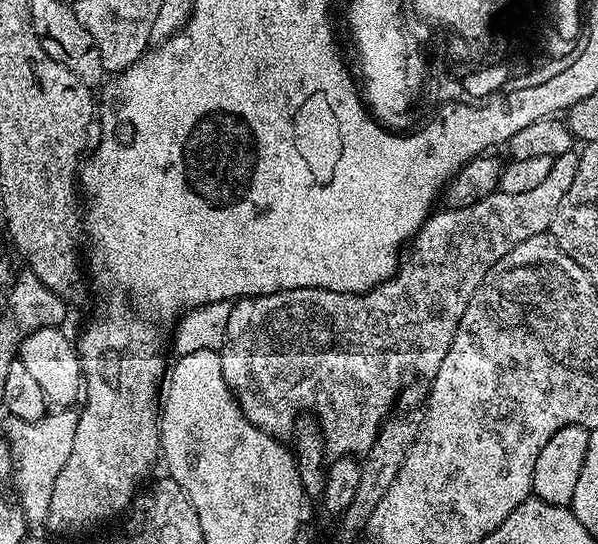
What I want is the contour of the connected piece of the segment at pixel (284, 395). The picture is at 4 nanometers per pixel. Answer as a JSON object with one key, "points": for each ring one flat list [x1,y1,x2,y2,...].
{"points":[[577,150,559,155,552,165,552,173,548,173,548,177,544,177,544,181,540,181,540,185,536,185,536,189,531,189,528,193,504,193,497,190,494,194,484,197,484,201,476,201,476,205,468,205,464,209,446,207,435,210,420,230,414,234,409,246,405,248,398,264,398,270,386,282,376,285,371,291,363,291,360,295,353,295,352,293,336,293,319,287,297,287,287,291,277,291,271,295,252,295,237,300,231,309,226,341,220,354,224,381,228,385,228,389,234,394,234,399,238,402,238,408,244,413,244,417,248,417,248,421,252,421,252,425,256,425,264,433,286,441,293,436,294,423,299,419,299,416,303,413,309,413,317,419,326,442,326,450,331,456,365,456,366,452,372,449,372,445,382,428,382,422,389,419,395,410,404,388,413,384,410,382,413,381,414,375,423,375,423,380,429,381,440,369,440,361,444,361,444,356,448,354,448,349,456,337,460,317,464,317,464,309,468,309,468,301,472,301,472,293,476,293,476,289,480,285,480,281,484,281,488,269,492,269,492,265,496,265,496,261,500,261,500,257,504,257,504,253,516,249,516,245,520,245,520,241,528,241,528,237,550,231,550,222,556,217,556,209,560,209,560,201,564,201,564,193,568,193,568,189,572,185,572,177,576,177,578,156]]}

